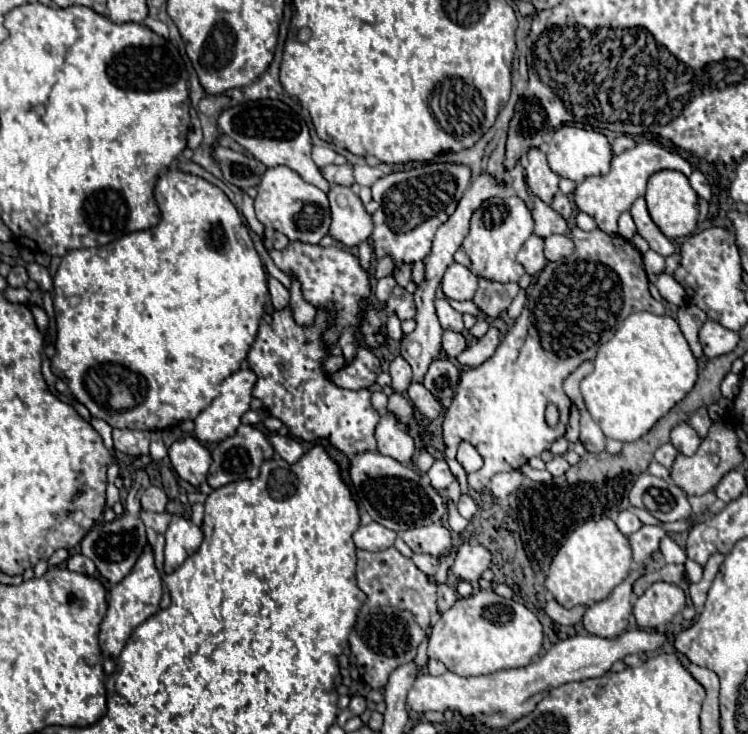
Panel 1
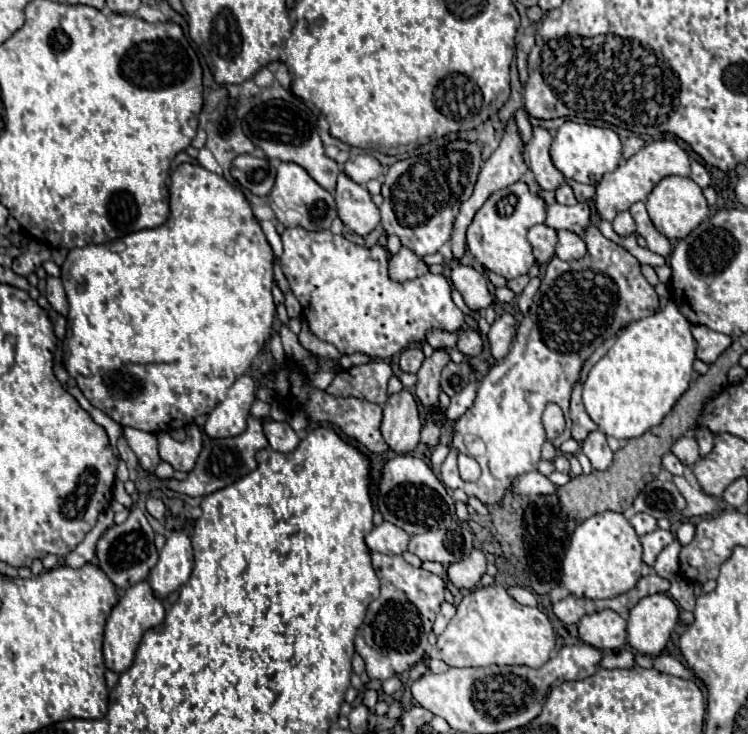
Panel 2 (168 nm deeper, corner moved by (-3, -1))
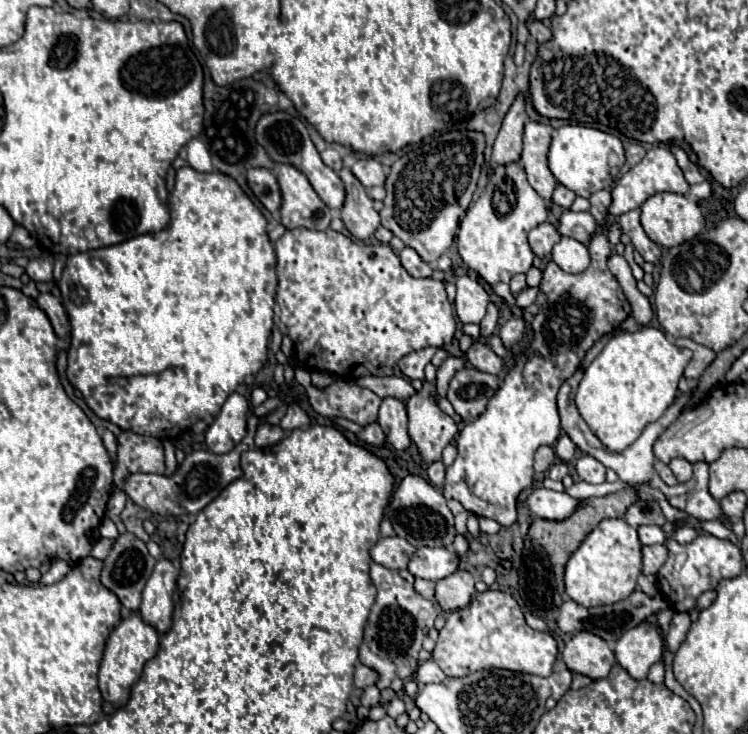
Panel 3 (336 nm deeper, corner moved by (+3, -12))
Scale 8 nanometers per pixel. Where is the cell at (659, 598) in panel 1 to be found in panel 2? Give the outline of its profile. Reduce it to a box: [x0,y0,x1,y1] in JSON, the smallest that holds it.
[628,595,678,655]

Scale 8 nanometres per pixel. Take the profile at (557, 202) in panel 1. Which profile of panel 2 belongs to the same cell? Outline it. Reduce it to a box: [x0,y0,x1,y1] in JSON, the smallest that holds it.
[556,185,576,205]

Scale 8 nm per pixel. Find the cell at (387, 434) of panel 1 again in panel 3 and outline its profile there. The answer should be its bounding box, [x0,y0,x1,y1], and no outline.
[378,398,412,450]

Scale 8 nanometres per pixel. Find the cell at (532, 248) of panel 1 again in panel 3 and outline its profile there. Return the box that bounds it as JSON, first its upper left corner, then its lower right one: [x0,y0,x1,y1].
[528,222,560,258]

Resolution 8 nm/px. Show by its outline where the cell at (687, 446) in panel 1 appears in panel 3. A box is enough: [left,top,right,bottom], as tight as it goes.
[670,458,692,482]

